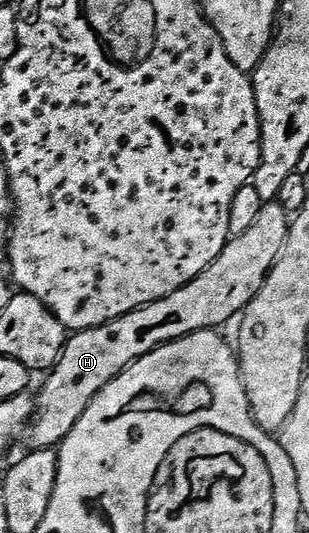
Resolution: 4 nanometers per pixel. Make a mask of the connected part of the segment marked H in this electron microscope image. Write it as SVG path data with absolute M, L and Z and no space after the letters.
M263 205L252 228L243 234L233 235L220 256L216 256L216 260L212 260L212 264L200 272L196 280L184 284L184 288L176 288L176 292L144 308L136 308L108 324L71 333L54 369L45 375L42 391L36 394L34 416L24 431L27 447L30 450L49 450L61 446L100 388L116 380L124 368L148 356L148 352L192 332L218 330L225 322L233 318L235 321L254 299L256 292L260 292L274 261L286 247L291 219L288 214L286 218L285 208L278 205Z

